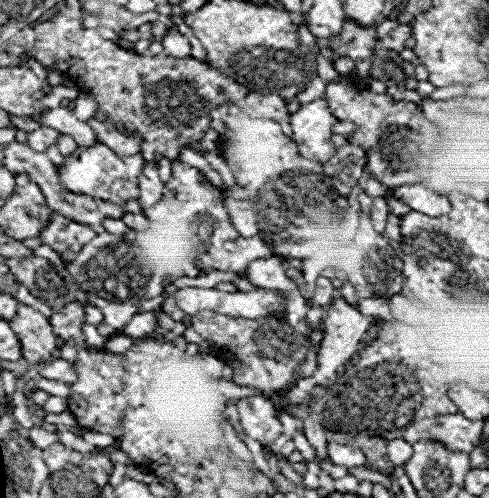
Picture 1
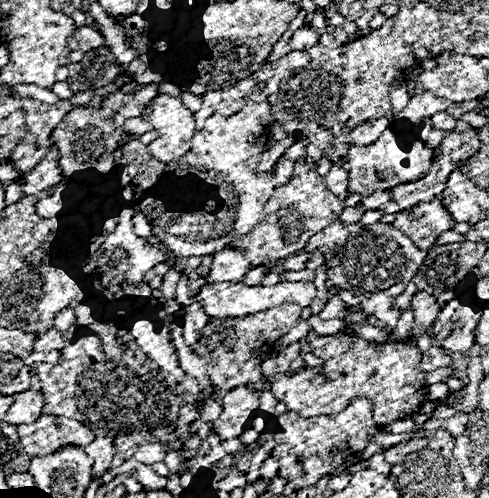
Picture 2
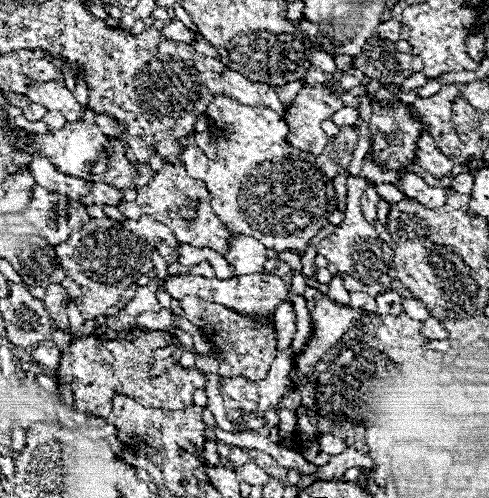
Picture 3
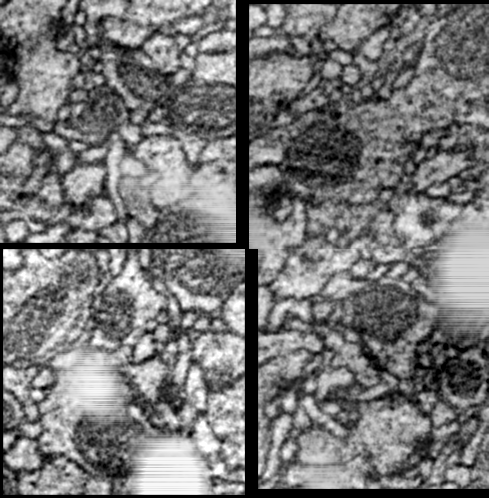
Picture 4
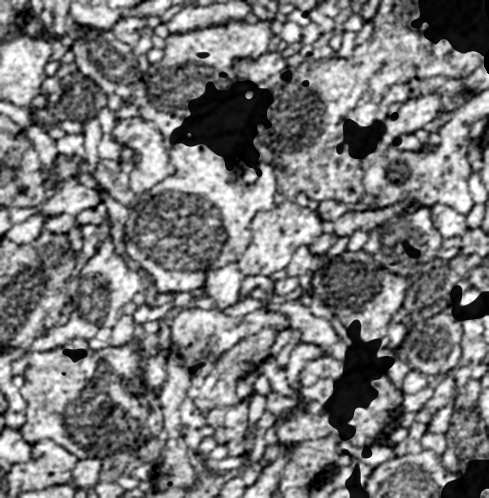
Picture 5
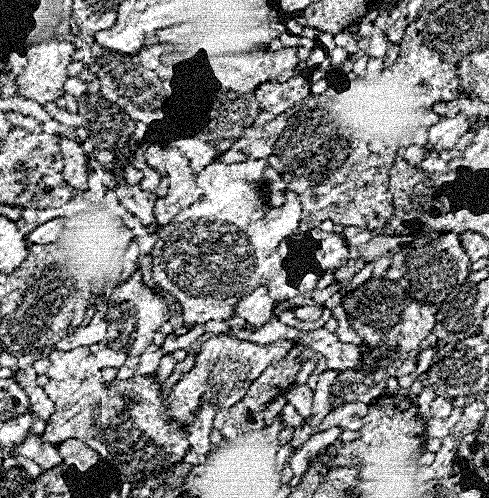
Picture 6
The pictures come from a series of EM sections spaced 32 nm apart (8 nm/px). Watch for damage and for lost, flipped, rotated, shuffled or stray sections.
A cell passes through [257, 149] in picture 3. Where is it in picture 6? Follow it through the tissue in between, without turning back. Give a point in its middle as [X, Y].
[211, 255]

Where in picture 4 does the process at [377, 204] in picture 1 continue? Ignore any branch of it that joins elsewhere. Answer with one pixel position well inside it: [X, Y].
[117, 257]

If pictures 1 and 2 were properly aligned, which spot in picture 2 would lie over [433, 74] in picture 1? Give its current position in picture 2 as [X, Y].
[51, 75]

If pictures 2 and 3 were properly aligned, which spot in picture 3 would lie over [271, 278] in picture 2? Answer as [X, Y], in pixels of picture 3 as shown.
[208, 270]

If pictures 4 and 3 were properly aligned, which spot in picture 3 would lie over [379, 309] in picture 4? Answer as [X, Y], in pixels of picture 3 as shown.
[115, 252]

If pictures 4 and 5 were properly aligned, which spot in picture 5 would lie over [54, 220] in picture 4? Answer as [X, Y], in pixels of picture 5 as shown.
[36, 210]

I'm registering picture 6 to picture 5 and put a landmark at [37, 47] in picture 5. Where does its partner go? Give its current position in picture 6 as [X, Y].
[60, 48]

